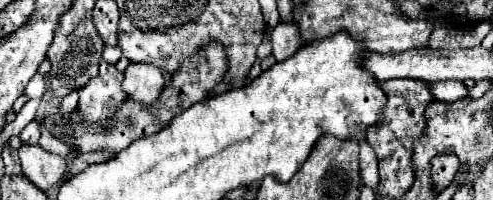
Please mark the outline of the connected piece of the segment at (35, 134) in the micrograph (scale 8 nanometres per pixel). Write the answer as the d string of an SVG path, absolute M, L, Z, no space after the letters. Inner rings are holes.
M33 119L23 131L21 131L21 141L23 143L37 143L41 137L41 123L37 119Z

